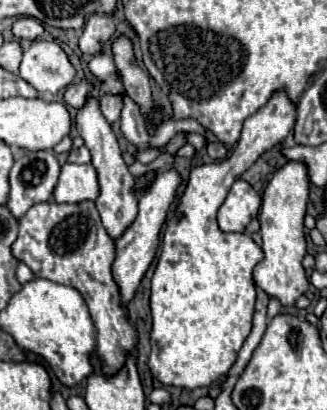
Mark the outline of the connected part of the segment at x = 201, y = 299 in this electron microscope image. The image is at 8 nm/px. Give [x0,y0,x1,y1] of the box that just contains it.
[148,89,298,389]

